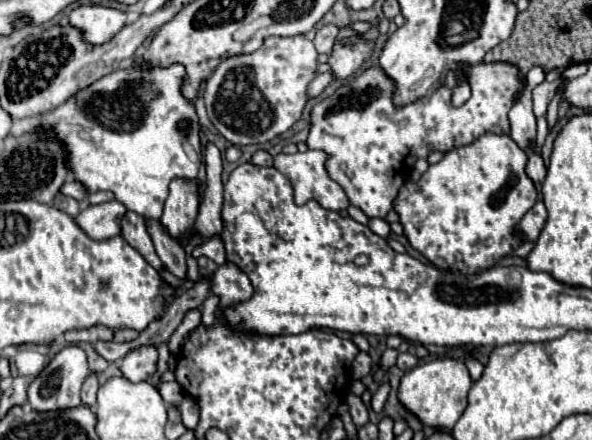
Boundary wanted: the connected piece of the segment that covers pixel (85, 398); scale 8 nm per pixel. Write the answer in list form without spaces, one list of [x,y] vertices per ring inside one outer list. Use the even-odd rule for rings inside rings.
[[[89,375],[83,383],[83,389],[81,389],[81,403],[87,405],[87,407],[93,407],[95,405],[95,395],[97,395],[97,389],[99,389],[99,381],[97,381],[97,375]]]

